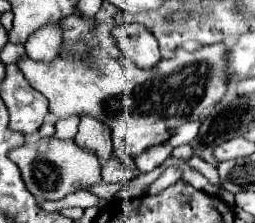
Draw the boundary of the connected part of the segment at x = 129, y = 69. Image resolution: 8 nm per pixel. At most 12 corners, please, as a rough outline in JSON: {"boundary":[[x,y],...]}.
{"boundary":[[223,43],[17,67],[61,119],[91,113],[135,157],[227,91]]}

